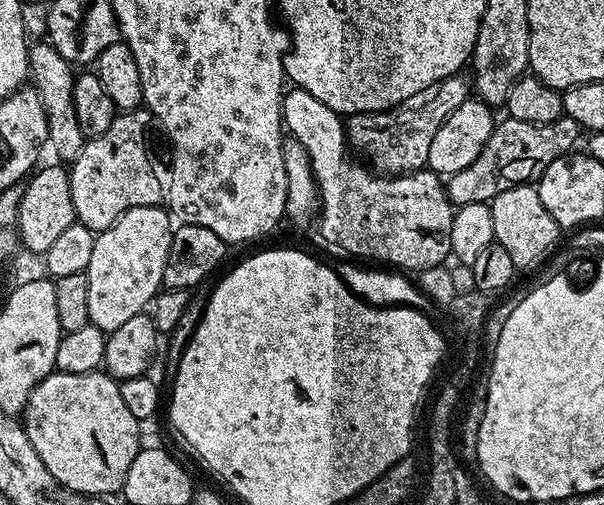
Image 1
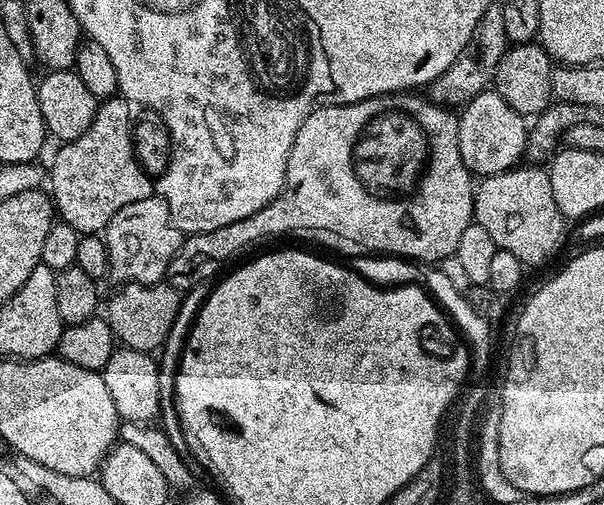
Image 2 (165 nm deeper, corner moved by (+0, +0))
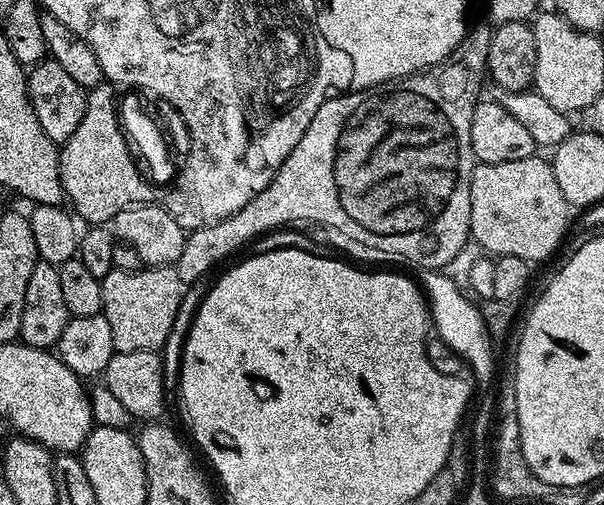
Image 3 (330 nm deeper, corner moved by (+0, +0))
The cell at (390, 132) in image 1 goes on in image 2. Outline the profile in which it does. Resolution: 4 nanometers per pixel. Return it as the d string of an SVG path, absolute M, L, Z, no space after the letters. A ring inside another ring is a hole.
M493 2L482 14L478 26L474 26L474 34L470 34L470 42L466 42L464 52L430 85L430 98L436 104L445 106L463 106L471 102L479 92L485 91L495 81L498 62L502 62L502 54L510 47L506 38L506 22L499 3Z

